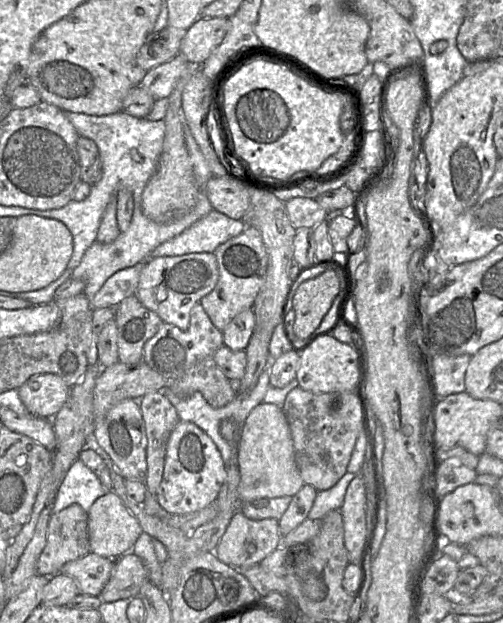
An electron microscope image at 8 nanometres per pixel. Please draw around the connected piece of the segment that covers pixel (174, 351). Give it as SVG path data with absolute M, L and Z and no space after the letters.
M197 303L190 312L189 328L183 331L173 324L163 322L157 333L145 343L142 360L168 383L182 376L197 360L213 357L221 346L222 332L213 325L201 304Z

